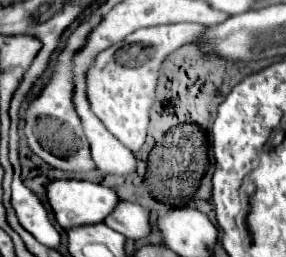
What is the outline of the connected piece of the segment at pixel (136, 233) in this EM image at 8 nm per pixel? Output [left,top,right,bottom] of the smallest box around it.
[104,201,150,239]

